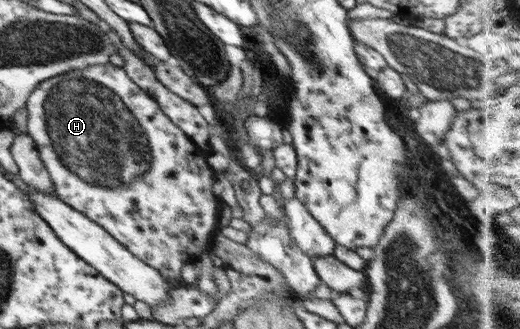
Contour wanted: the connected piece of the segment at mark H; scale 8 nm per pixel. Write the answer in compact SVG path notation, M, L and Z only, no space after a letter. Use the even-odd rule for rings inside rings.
M111 62L105 65L92 65L85 69L69 70L61 75L42 81L29 94L26 101L28 122L27 134L31 136L38 145L41 161L49 172L56 197L67 203L71 208L83 213L88 219L95 221L106 233L111 234L123 247L133 253L145 265L157 269L159 273L174 286L180 279L181 269L187 263L195 263L201 253L210 253L213 245L213 236L220 230L219 209L220 199L213 194L213 183L215 183L214 171L206 162L208 151L198 146L188 135L185 135L175 125L159 104L144 89L141 89L127 74L124 68L117 67Z

